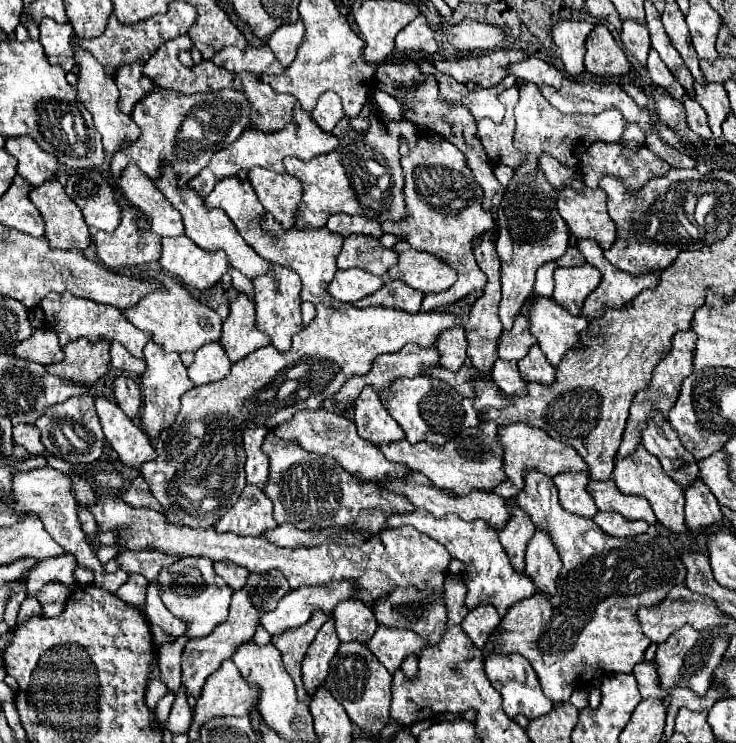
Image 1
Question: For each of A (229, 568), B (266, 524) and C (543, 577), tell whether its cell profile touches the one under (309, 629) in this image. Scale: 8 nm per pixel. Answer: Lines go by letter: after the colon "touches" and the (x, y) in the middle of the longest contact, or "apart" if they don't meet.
A: apart
B: apart
C: apart

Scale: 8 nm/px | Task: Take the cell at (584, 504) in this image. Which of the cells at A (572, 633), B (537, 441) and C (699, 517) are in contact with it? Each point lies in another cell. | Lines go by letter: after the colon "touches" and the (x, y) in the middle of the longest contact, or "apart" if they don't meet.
A: touches (563, 507)
B: touches (570, 471)
C: apart

